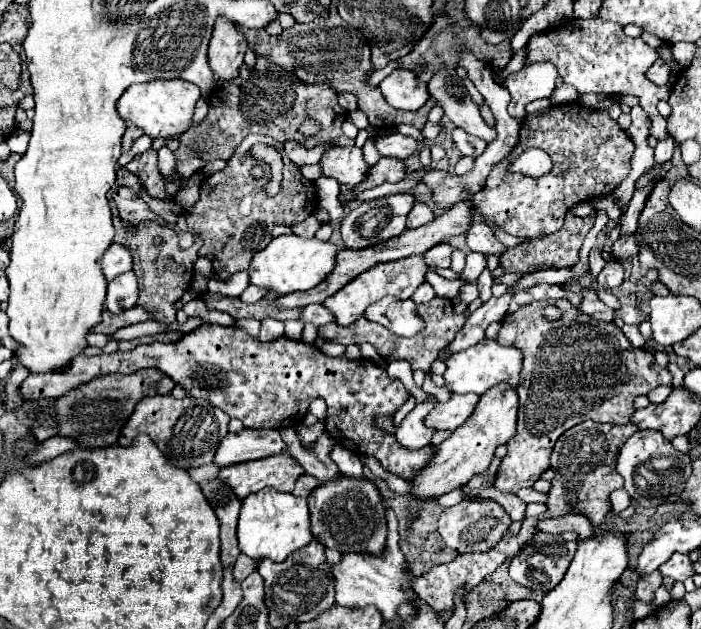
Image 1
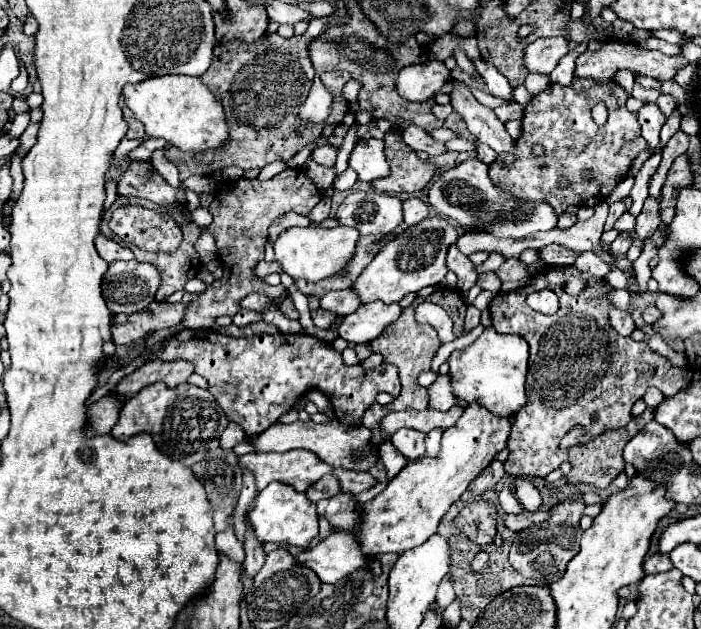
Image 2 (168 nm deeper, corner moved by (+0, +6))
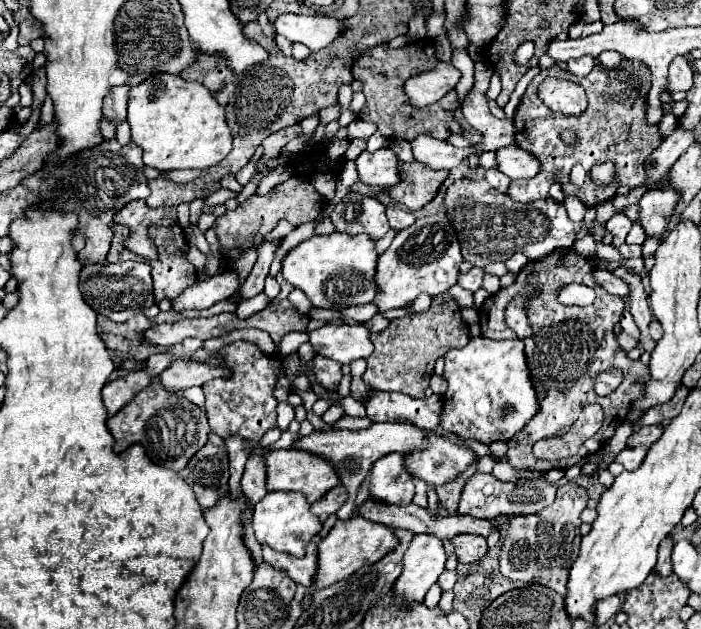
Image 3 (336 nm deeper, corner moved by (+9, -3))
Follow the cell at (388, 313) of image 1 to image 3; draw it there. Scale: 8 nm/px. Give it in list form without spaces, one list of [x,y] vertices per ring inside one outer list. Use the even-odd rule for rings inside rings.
[[[324,324],[310,332],[310,344],[316,354],[336,360],[342,366],[350,366],[350,362],[358,358],[368,358],[374,350],[370,332],[362,324]]]

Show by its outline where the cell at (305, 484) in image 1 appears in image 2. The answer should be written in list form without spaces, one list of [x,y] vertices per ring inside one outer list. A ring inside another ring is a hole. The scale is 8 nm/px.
[[[325,475],[325,477],[321,477],[317,483],[313,483],[313,485],[305,491],[305,495],[309,497],[309,501],[317,503],[319,499],[333,497],[337,491],[339,491],[339,481],[337,481],[333,475]]]

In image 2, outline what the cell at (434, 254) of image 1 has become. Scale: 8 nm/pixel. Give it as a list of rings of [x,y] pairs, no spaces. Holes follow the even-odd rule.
[[[451,245],[449,253],[447,253],[447,267],[459,277],[457,289],[459,289],[461,293],[465,293],[467,289],[471,289],[471,287],[475,285],[477,273],[475,273],[475,269],[473,269],[473,263],[467,259],[467,255],[459,253],[457,245]]]

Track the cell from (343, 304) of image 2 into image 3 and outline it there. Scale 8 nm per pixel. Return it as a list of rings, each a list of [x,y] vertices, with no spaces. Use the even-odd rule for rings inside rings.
[[[366,304],[366,306],[352,306],[350,310],[344,310],[342,314],[344,314],[346,318],[356,320],[356,322],[368,322],[376,312],[378,312],[378,306]]]

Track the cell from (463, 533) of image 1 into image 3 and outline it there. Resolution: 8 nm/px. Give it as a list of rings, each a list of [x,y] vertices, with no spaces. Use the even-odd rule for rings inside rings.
[[[458,534],[458,538],[452,538],[452,544],[454,544],[454,554],[458,562],[464,562],[464,564],[474,564],[488,552],[484,536]]]

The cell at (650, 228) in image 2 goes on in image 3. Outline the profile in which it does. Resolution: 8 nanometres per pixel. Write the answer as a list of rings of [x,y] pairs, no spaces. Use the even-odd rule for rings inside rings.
[[[656,188],[640,198],[640,224],[646,236],[664,236],[672,218],[674,206],[680,202],[680,192],[674,188]]]

